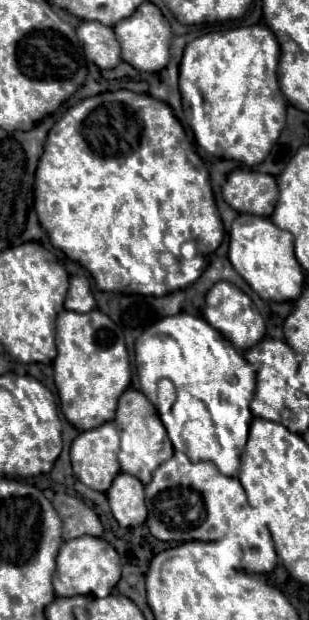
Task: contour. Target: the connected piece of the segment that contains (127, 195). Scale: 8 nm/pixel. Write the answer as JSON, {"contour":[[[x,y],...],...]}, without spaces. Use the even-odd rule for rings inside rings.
{"contour":[[[129,90],[105,92],[105,94],[85,98],[77,106],[67,110],[65,116],[61,120],[57,120],[55,126],[49,130],[49,136],[45,142],[45,152],[39,160],[37,174],[35,174],[34,210],[39,216],[41,226],[47,230],[51,244],[55,248],[63,250],[71,260],[79,262],[83,268],[87,268],[89,274],[93,276],[97,288],[103,292],[163,296],[163,294],[186,288],[193,280],[197,280],[201,276],[203,268],[207,266],[205,258],[211,252],[215,252],[223,240],[223,222],[219,218],[219,212],[217,212],[217,206],[213,200],[213,192],[211,192],[211,184],[209,184],[209,172],[207,172],[207,168],[199,156],[197,156],[197,164],[191,162],[191,158],[187,156],[187,148],[183,146],[183,140],[177,138],[175,134],[185,136],[185,130],[183,130],[181,122],[175,118],[173,110],[165,102],[155,100],[149,94],[138,94],[129,92]],[[194,242],[197,244],[199,252],[195,257],[189,259],[189,245],[194,245]]]}

